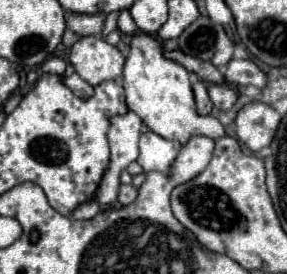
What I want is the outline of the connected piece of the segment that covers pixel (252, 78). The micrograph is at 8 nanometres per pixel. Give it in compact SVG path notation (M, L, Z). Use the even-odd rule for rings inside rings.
M232 59L228 63L224 77L228 83L234 83L238 87L246 87L246 85L264 87L268 81L268 75L250 59Z

